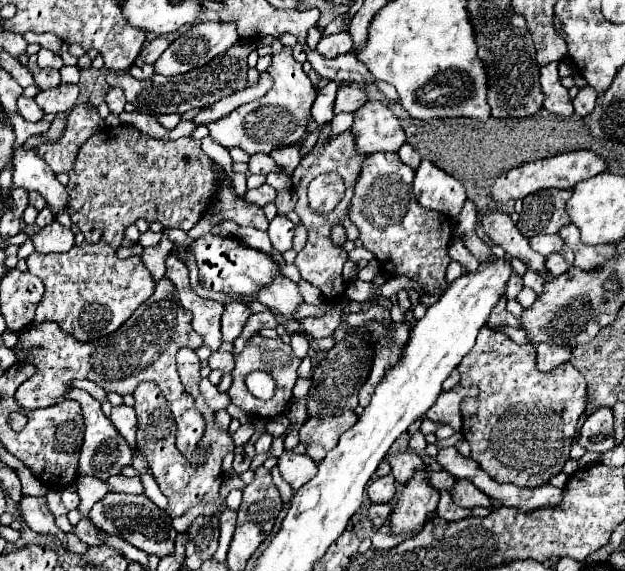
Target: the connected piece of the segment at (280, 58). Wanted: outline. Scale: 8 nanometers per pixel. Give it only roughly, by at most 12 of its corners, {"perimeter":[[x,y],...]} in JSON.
{"perimeter":[[285,46],[271,90],[211,122],[225,148],[269,154],[309,132],[317,90]]}

